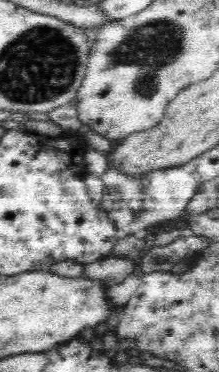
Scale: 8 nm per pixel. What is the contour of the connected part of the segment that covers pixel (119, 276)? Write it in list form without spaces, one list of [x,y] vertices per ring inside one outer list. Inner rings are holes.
[[[109,255],[99,261],[84,265],[82,277],[89,277],[91,280],[104,281],[108,288],[120,284],[127,274],[135,271],[136,268],[131,259],[127,257],[113,257]]]

